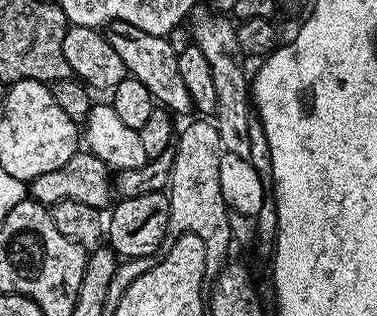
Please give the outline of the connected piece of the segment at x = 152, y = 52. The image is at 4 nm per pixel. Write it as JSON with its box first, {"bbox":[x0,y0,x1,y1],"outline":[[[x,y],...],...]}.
{"bbox":[104,21,191,115],"outline":[[[123,21],[110,22],[105,26],[104,32],[108,43],[112,43],[113,49],[116,50],[116,55],[120,55],[120,59],[124,59],[127,74],[140,79],[140,83],[144,83],[144,87],[148,87],[148,91],[152,91],[155,102],[161,108],[169,109],[174,115],[191,112],[188,87],[184,87],[184,78],[180,76],[178,49],[176,45],[173,45],[170,37],[148,35],[148,31],[140,31],[140,27],[132,27],[132,23]]]}

